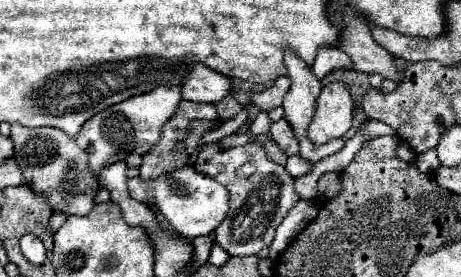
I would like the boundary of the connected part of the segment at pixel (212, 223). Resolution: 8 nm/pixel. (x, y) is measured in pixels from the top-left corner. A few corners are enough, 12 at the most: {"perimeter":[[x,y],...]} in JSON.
{"perimeter":[[194,166],[128,192],[190,240],[226,218],[230,194]]}

